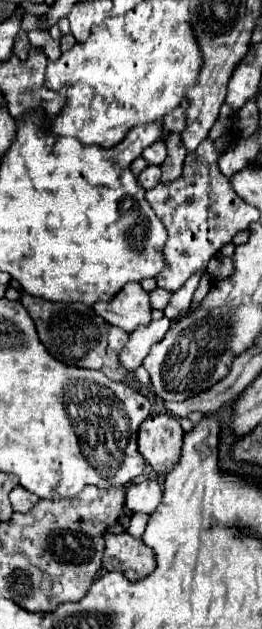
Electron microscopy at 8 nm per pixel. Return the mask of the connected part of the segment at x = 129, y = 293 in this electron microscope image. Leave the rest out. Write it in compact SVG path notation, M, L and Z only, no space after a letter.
M128 283L128 287L124 287L112 301L98 301L94 311L110 325L116 325L128 333L152 321L150 295L140 283Z

